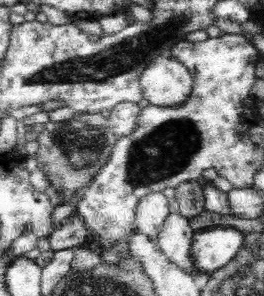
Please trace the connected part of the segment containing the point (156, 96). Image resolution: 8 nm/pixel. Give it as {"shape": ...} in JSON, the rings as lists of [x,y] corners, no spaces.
{"shape":[[[168,54],[156,58],[143,71],[140,85],[143,98],[150,105],[170,108],[184,104],[194,86],[190,70]]]}

